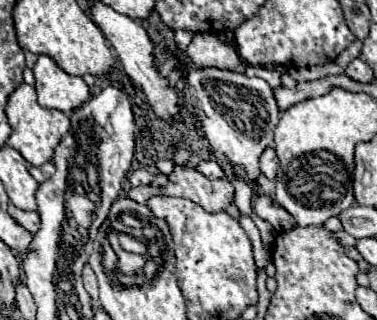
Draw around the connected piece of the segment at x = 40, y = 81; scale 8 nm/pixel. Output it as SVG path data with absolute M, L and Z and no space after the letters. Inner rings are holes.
M45 54L37 58L33 74L39 104L45 108L71 112L89 98L89 86L83 82L83 78L63 72L55 60Z

